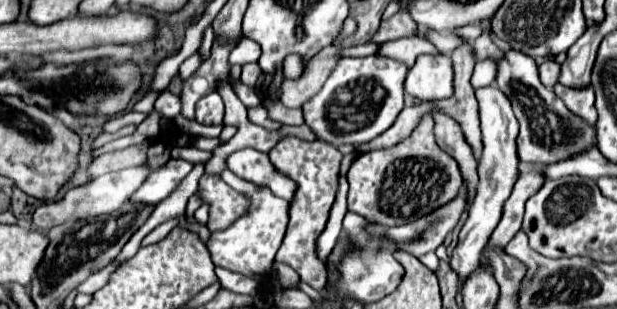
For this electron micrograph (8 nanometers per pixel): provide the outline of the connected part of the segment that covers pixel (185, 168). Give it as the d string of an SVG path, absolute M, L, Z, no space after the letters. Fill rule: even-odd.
M170 159L170 163L160 167L160 171L152 173L150 179L144 181L144 187L140 187L140 191L136 191L132 199L140 203L160 203L180 185L180 181L192 171L192 167L194 165L184 159Z

